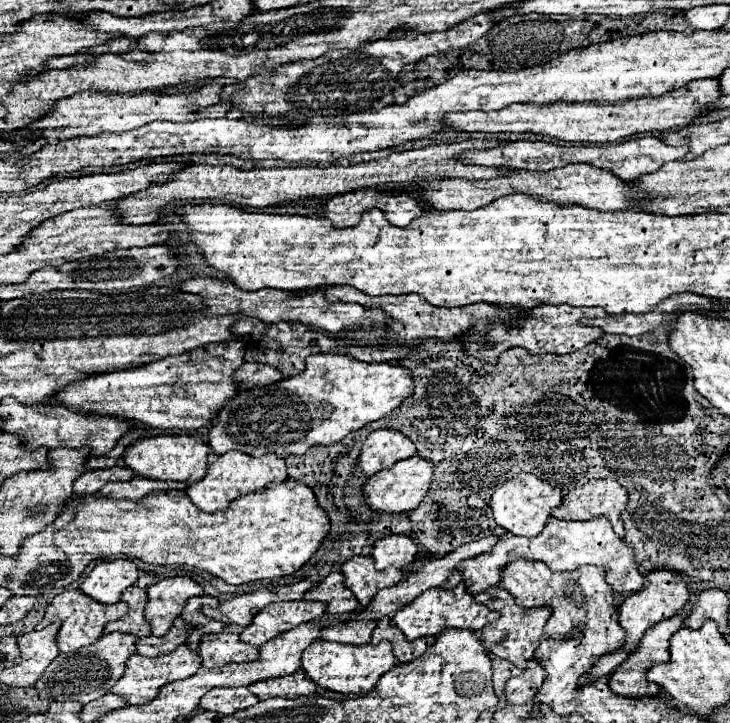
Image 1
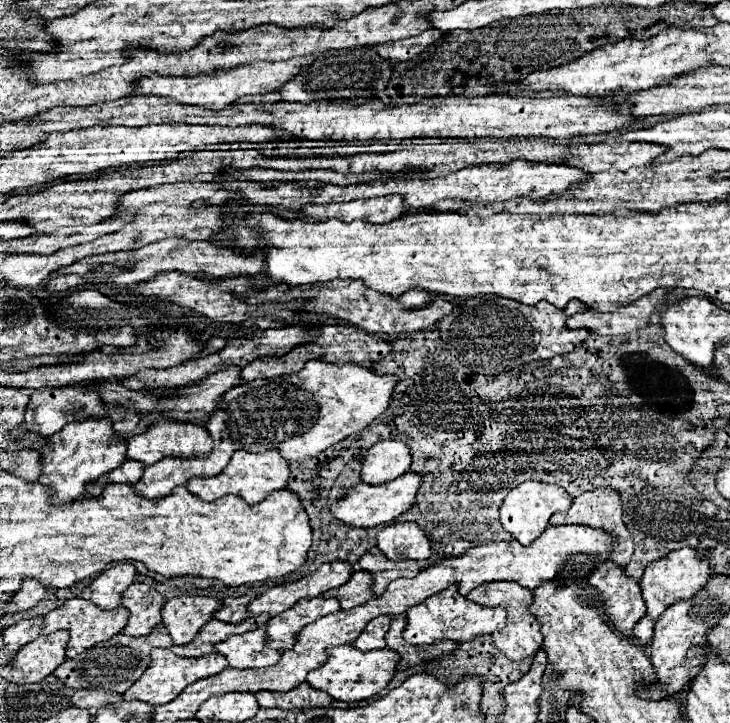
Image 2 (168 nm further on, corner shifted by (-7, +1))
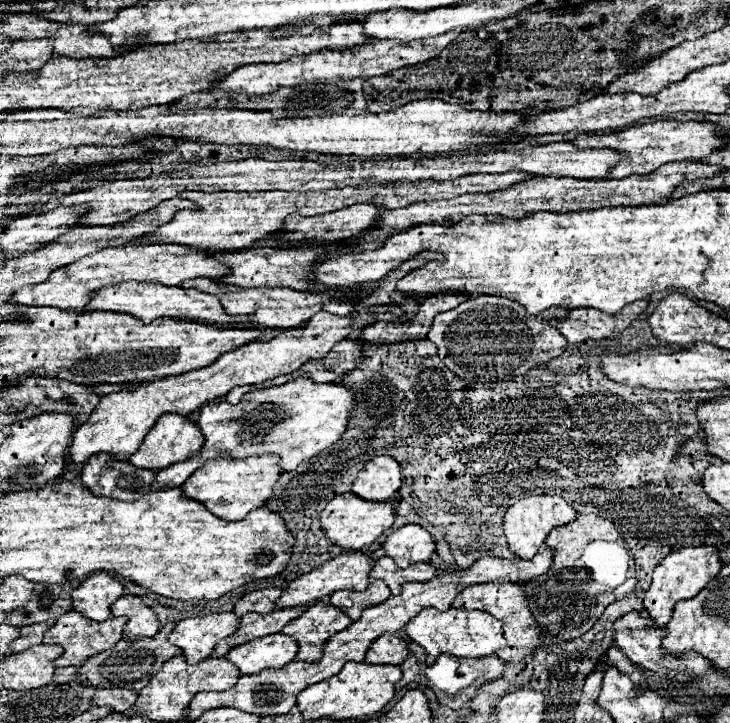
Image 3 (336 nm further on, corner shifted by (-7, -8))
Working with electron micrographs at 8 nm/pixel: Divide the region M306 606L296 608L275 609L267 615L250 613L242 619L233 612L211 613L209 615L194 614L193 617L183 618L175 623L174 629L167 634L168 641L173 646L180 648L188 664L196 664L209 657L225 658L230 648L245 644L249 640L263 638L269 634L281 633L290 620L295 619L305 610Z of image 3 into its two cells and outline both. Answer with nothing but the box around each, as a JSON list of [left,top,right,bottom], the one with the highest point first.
[[212,606,306,658],[167,612,240,664]]

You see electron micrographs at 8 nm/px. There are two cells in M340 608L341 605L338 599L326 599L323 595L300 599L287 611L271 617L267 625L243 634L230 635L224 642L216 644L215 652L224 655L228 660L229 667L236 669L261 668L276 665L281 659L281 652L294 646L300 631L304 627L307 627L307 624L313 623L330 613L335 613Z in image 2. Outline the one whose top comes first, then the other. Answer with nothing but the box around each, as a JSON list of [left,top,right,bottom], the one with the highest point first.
[[265,595,340,652],[215,626,281,669]]

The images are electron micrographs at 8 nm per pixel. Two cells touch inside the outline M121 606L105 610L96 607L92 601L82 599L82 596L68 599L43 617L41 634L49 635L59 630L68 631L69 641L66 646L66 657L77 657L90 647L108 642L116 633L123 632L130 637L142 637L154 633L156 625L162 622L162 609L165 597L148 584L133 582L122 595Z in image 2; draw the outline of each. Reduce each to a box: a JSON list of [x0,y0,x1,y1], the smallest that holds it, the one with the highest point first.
[[120,582,165,637],[41,596,129,657]]

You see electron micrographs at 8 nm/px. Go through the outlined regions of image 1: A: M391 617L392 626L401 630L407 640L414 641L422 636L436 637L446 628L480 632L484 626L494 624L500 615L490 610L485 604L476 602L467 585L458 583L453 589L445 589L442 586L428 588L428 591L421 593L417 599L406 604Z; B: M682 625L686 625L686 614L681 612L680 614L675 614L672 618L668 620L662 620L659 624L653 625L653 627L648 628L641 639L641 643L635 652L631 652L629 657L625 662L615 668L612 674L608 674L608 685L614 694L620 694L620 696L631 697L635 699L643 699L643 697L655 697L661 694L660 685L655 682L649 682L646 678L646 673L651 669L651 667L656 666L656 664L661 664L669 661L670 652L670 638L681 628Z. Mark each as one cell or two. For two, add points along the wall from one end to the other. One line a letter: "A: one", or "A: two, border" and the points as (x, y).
A: one
B: one

